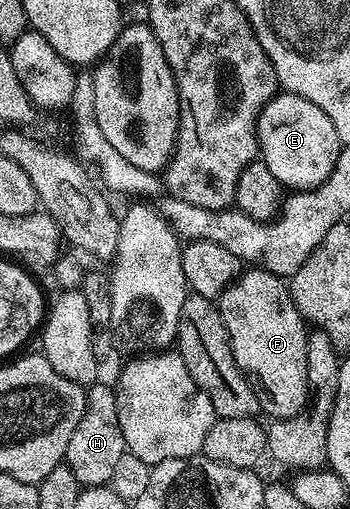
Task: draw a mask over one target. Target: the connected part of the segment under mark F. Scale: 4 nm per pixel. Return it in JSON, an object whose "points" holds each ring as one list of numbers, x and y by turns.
{"points":[[251,267,243,271,238,279,218,297,218,319,228,330,230,349,239,370,246,375,247,382,258,399,259,409,274,420,294,416,306,404,306,338,308,325,292,302,292,294,283,277]]}

